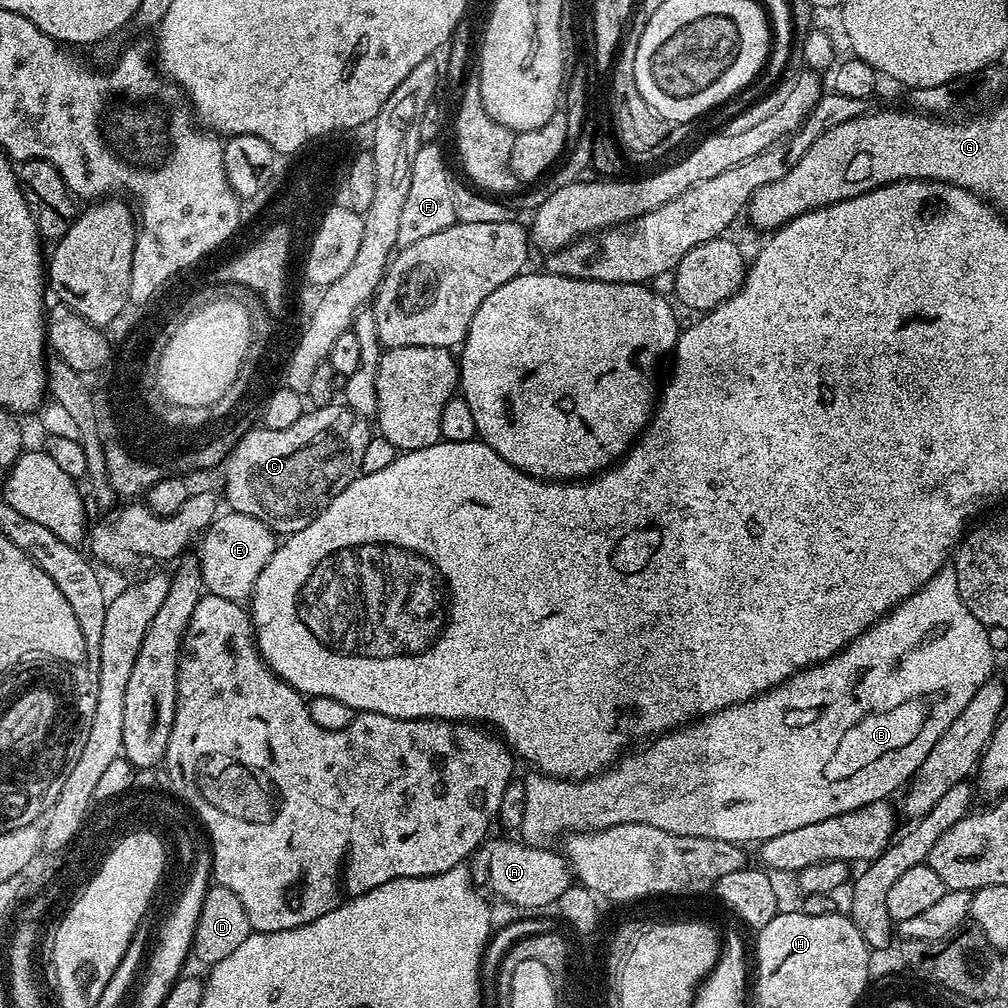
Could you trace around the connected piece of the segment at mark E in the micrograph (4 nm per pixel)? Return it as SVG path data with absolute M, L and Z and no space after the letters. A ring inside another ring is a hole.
M224 510L202 533L199 544L198 555L205 589L218 598L244 602L251 597L258 574L262 574L266 562L270 562L276 553L278 536L270 526L266 526L266 522L250 518L250 514Z

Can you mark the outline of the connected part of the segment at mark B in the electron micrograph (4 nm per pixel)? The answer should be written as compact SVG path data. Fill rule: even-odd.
M945 566L913 596L903 600L898 607L883 616L877 624L867 628L857 640L852 640L835 656L829 656L828 659L813 664L811 668L803 668L801 672L795 672L786 683L771 688L769 692L764 692L753 700L747 700L741 704L732 704L709 716L699 717L695 722L684 725L683 728L669 730L664 735L655 737L647 745L649 748L645 752L629 751L611 768L606 768L597 776L590 776L586 780L557 780L554 776L532 774L524 784L524 821L520 824L521 830L524 831L523 839L533 846L540 846L545 843L543 840L547 836L556 836L563 828L566 830L565 833L572 834L609 828L615 824L649 824L658 826L658 830L683 836L701 836L741 846L749 846L748 844L758 846L764 840L774 838L778 834L786 834L786 830L798 830L798 826L811 826L814 822L834 818L834 814L846 814L870 802L888 800L891 792L899 793L911 781L922 766L926 754L934 750L934 742L942 738L946 730L946 722L938 712L938 700L958 692L966 680L966 674L987 674L991 677L994 672L992 659L994 659L994 653L990 646L988 629L982 622L978 622L978 618L974 618L974 614L970 614L970 610L966 610L958 594L955 567Z

